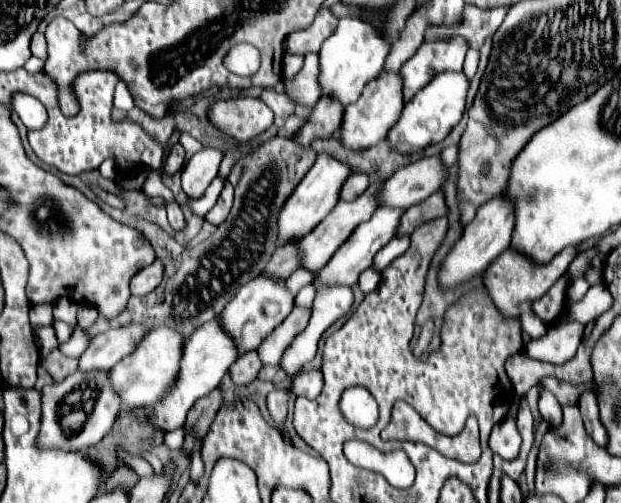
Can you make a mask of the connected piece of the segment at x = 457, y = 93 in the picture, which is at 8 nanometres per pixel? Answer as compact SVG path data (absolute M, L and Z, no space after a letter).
M442 72L434 76L434 80L430 80L410 102L406 102L400 120L388 132L390 144L400 152L418 152L430 144L442 142L464 114L468 88L470 82L464 72Z

